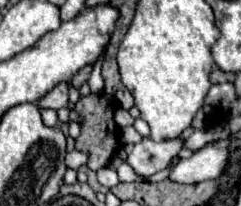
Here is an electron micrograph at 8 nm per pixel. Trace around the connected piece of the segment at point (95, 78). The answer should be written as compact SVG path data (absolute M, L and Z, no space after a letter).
M102 54L92 65L93 69L88 80L88 84L92 93L100 93L104 87L104 80L101 76L103 58L104 54Z

